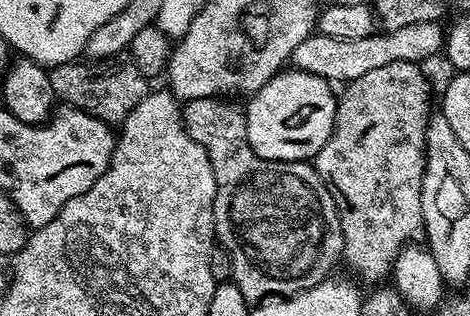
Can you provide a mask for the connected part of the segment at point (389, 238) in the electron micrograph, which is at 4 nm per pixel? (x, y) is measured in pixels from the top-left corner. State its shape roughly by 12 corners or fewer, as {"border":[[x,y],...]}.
{"border":[[425,68],[339,92],[314,156],[368,285],[424,230]]}

